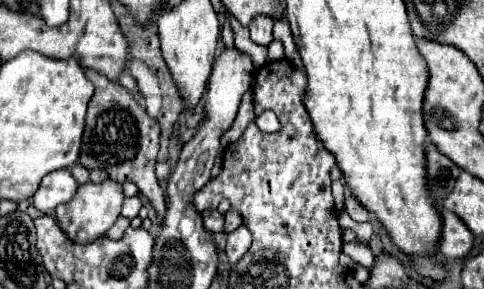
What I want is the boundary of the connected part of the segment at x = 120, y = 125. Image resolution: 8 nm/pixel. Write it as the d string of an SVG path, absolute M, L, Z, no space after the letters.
M86 68L86 78L94 84L94 96L90 98L86 112L86 126L82 134L80 160L78 164L88 170L108 170L110 178L116 182L134 182L142 196L146 196L148 204L156 210L158 220L162 222L166 216L166 196L156 180L154 166L156 154L160 148L160 126L148 112L136 102L128 90L116 82L110 82L104 74Z

